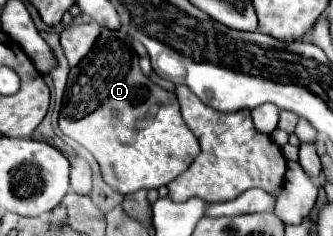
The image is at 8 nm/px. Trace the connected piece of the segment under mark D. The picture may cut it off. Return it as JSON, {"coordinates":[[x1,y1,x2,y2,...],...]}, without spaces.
{"coordinates":[[101,30,91,52,71,68,65,98,59,112,61,132,95,156,105,184,119,194,167,186,199,154,199,142,181,118,177,96,155,86,141,72,125,30]]}

